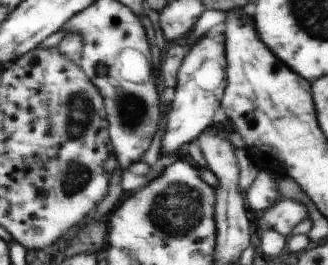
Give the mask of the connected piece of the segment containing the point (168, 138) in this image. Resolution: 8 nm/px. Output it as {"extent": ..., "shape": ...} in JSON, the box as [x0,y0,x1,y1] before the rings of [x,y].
{"extent":[160,34,226,155],"shape":[[[224,34],[201,37],[190,48],[180,69],[177,73],[177,82],[174,94],[174,100],[169,104],[170,110],[164,113],[164,134],[162,134],[162,142],[160,142],[162,155],[171,155],[178,153],[182,146],[190,143],[196,143],[198,138],[217,121],[220,116],[221,101],[224,90],[226,89],[226,58],[225,58],[225,38]]]}

